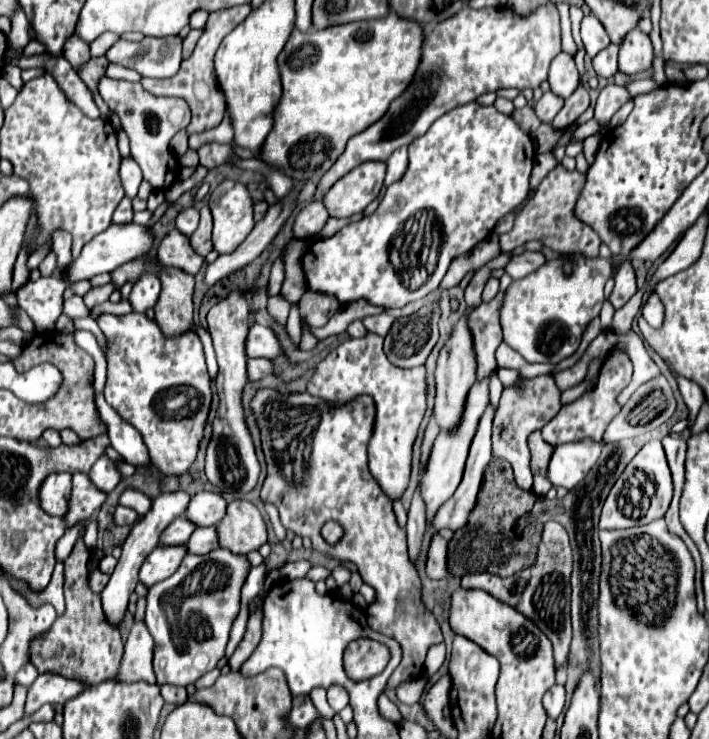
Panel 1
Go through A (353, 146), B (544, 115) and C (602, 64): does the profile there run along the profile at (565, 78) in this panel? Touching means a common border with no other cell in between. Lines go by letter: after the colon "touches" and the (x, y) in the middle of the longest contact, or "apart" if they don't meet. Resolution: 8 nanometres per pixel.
A: touches (550, 63)
B: touches (555, 94)
C: apart

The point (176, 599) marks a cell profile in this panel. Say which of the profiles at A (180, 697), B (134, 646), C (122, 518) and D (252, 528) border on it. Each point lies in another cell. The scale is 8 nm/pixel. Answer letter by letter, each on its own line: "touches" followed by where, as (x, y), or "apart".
A: touches (173, 685)
B: touches (152, 650)
C: apart
D: touches (232, 551)

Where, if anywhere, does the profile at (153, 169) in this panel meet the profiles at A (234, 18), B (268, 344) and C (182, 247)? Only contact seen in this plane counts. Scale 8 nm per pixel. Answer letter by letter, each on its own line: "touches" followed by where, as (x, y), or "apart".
A: touches (169, 96)
B: apart
C: apart

